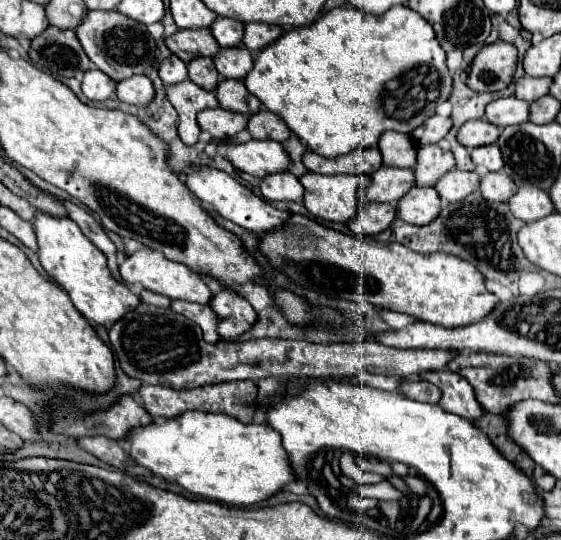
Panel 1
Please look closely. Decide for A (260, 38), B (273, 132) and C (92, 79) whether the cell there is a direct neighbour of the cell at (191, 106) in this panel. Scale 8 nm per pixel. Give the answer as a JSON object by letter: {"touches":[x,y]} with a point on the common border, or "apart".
{"A":"apart","B":"apart","C":"apart"}

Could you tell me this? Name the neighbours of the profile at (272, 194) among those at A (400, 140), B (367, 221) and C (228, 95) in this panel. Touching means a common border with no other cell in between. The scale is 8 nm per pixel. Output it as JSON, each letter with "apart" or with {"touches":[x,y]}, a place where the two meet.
{"A":"apart","B":"apart","C":"apart"}

